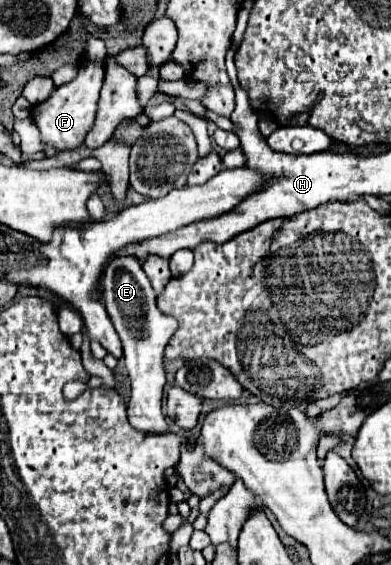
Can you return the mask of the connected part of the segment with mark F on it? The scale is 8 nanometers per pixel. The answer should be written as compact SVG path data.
M88 61L80 67L78 77L74 81L70 81L62 87L56 87L52 97L48 97L44 103L40 103L32 109L32 119L38 125L38 129L42 133L42 139L46 143L54 145L58 151L70 151L70 149L76 149L84 143L86 133L94 125L102 79L104 79L102 65L94 63L94 61Z

